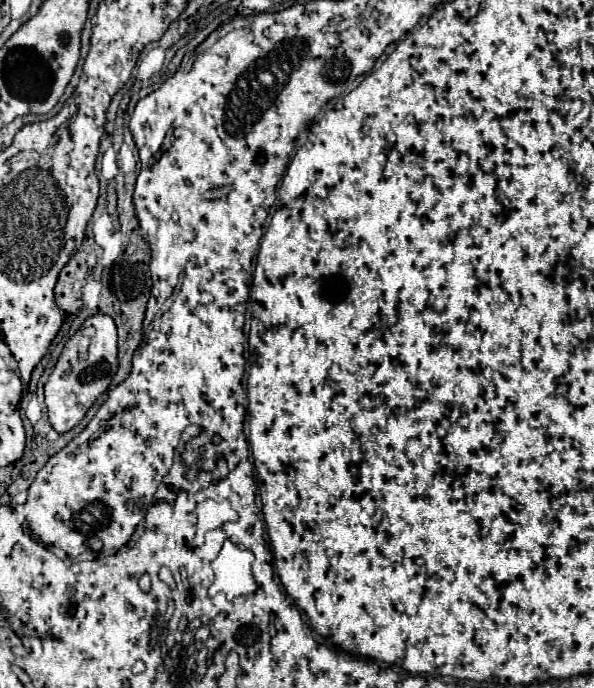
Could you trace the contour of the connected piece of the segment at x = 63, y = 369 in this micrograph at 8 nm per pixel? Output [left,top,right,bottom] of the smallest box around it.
[45,313,117,433]

